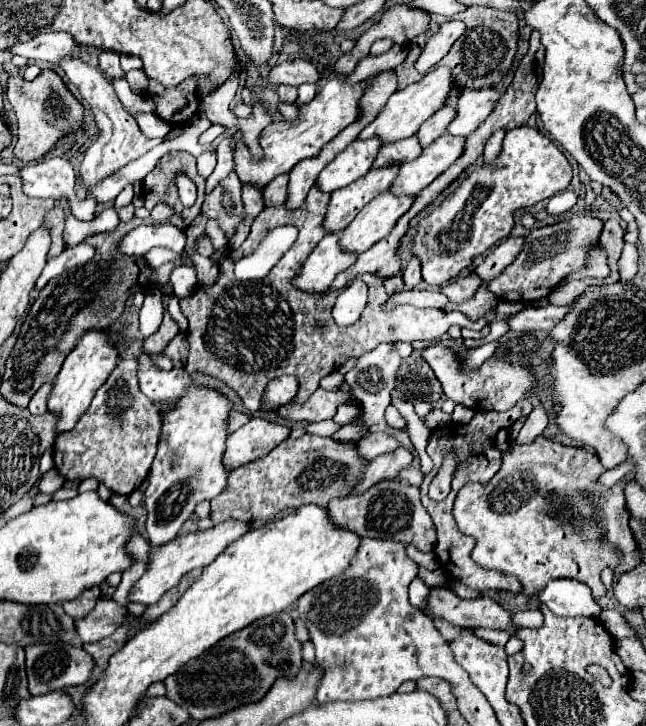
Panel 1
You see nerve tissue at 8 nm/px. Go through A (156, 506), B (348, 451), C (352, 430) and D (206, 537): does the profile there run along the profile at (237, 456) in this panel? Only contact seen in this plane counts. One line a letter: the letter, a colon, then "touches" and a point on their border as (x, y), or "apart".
A: touches (223, 454)
B: touches (260, 457)
C: apart
D: apart

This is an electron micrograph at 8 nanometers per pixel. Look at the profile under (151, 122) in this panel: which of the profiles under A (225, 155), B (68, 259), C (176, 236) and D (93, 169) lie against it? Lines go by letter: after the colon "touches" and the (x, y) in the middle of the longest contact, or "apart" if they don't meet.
A: apart
B: apart
C: apart
D: touches (143, 132)

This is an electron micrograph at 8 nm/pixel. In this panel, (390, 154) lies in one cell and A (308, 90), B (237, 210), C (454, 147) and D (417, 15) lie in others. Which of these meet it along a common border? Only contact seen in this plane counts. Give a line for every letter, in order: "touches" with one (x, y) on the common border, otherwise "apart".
A: apart
B: apart
C: touches (413, 159)
D: apart

